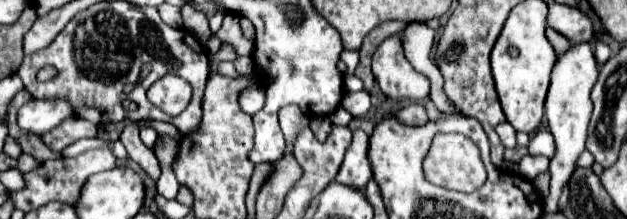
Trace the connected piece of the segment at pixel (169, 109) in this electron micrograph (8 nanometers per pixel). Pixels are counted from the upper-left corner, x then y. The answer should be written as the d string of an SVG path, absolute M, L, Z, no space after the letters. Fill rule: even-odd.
M166 74L156 80L148 90L148 100L170 116L178 116L186 110L192 96L192 88L186 80L174 74Z

